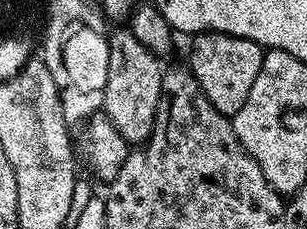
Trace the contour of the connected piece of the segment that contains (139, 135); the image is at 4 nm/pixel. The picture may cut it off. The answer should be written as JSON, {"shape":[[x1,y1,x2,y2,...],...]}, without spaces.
{"shape":[[129,29,122,31,111,30,110,56,108,57,108,85,102,102,104,114,107,119,116,125,116,133,124,137,128,145,141,145,150,138,156,109,162,96,162,77,164,67,161,67,159,56,153,55]]}

